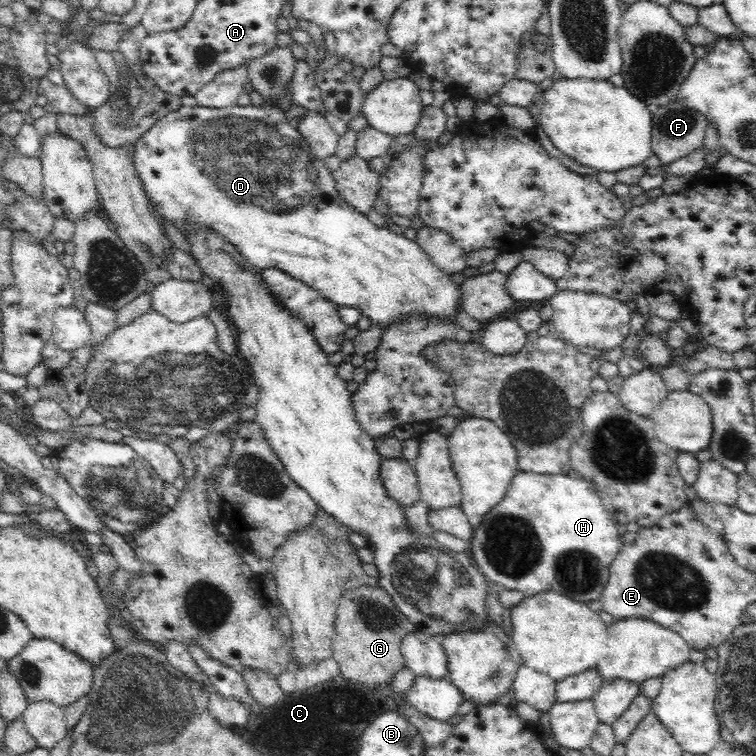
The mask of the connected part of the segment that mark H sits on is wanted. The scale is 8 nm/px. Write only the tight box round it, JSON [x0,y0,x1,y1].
[469,471,630,602]

